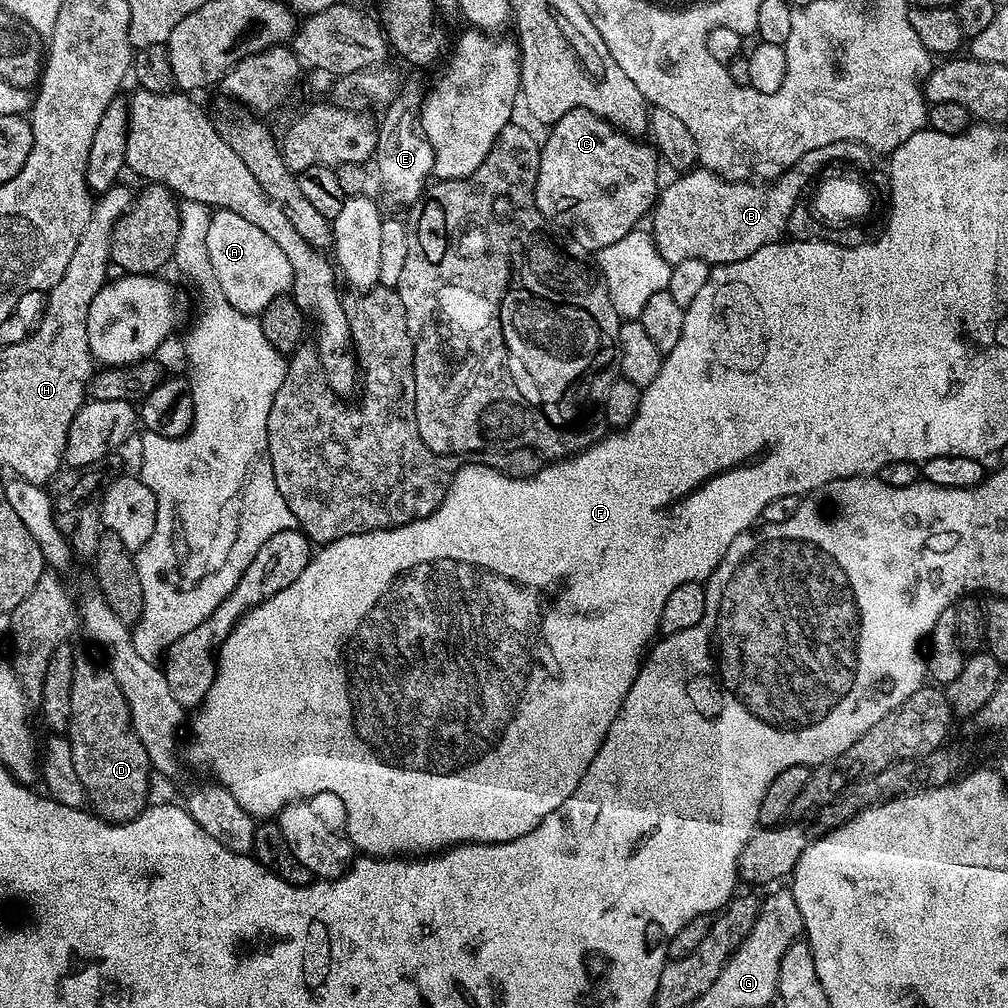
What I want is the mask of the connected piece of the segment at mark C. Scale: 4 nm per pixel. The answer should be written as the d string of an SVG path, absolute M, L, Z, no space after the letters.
M575 108L566 114L562 114L562 118L558 118L556 123L547 129L548 137L542 140L540 149L540 165L538 166L538 178L536 179L536 205L540 211L541 217L545 221L548 220L552 224L557 224L560 228L569 228L572 236L585 248L589 254L595 254L601 248L610 246L610 242L618 242L618 238L626 238L626 234L630 234L639 224L640 219L647 217L651 213L658 195L658 183L656 184L656 160L658 161L658 153L651 143L641 142L639 139L627 136L624 132L614 124L595 116L590 110L585 108Z

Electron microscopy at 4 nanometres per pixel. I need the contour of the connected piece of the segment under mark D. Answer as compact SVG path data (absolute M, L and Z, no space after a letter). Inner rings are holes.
M77 655L73 662L73 686L69 694L70 716L66 737L70 746L70 757L78 781L82 782L87 796L87 807L93 815L109 824L126 824L149 807L148 772L149 760L146 747L138 740L132 729L131 712L127 708L126 698L118 688L114 675L103 663L91 660L88 656Z

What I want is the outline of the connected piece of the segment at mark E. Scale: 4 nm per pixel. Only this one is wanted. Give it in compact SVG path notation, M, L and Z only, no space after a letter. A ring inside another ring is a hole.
M405 87L396 99L387 105L388 113L378 124L376 133L376 151L374 165L384 175L384 192L396 204L412 204L425 195L426 185L432 176L434 154L430 142L424 139L417 125L404 112L419 113L422 103L422 92L416 88Z

